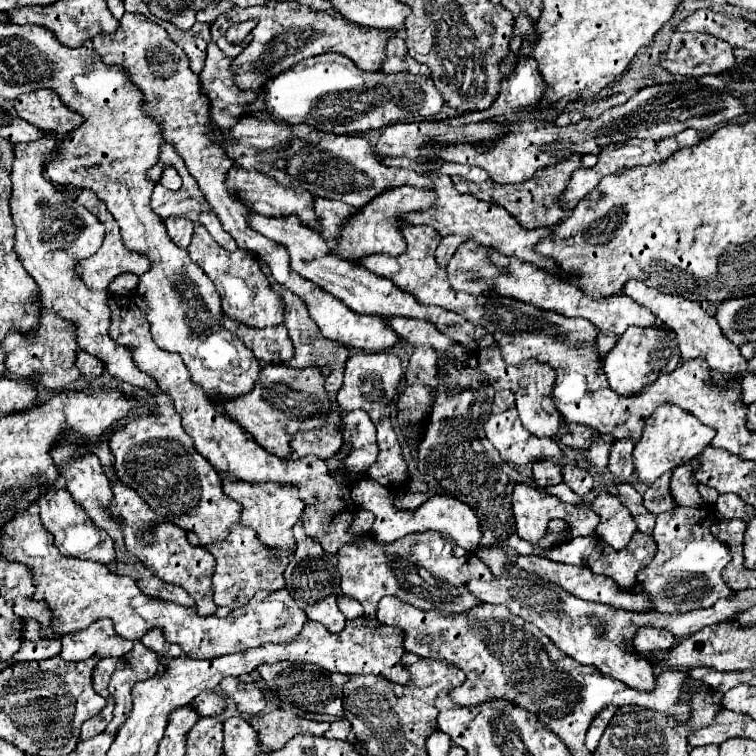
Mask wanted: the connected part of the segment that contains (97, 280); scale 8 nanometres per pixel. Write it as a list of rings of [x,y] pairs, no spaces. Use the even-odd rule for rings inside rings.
[[[85,188],[85,190],[81,190],[81,194],[79,194],[79,202],[83,202],[83,204],[105,224],[105,228],[107,228],[103,246],[101,246],[93,256],[89,256],[87,260],[79,260],[79,268],[77,268],[75,272],[79,272],[79,278],[83,280],[83,284],[87,284],[87,288],[91,288],[91,290],[105,290],[117,274],[123,274],[123,272],[143,274],[143,272],[147,272],[149,260],[147,260],[145,256],[141,256],[141,254],[137,254],[137,252],[131,252],[131,250],[127,250],[127,248],[123,246],[121,234],[119,234],[119,224],[117,224],[115,218],[107,212],[107,206],[103,204],[103,200],[99,200],[99,198],[95,196],[95,192],[91,192],[89,188]]]

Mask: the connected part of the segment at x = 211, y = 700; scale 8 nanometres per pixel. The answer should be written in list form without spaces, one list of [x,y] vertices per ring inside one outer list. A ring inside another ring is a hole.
[[[211,690],[199,694],[199,696],[193,700],[193,704],[195,704],[195,710],[197,710],[201,716],[221,714],[223,708],[227,706],[227,702],[225,702],[223,698],[219,698],[219,696],[215,696]]]

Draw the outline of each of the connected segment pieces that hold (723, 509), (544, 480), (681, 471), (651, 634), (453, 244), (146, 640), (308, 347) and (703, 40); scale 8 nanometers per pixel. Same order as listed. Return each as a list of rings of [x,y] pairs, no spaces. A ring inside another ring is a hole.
[[[721,494],[715,508],[721,518],[745,518],[747,516],[747,504],[735,494]]]
[[[537,460],[533,464],[533,482],[539,484],[541,488],[553,486],[553,484],[561,484],[563,476],[561,476],[561,464],[551,462],[551,460]]]
[[[689,462],[689,464],[681,464],[679,468],[675,468],[669,488],[671,488],[671,496],[675,500],[677,506],[699,506],[703,500],[697,492],[695,482],[691,480],[691,470],[695,468],[697,462]]]
[[[641,628],[635,634],[633,642],[635,642],[635,648],[639,654],[653,654],[663,648],[671,648],[675,638],[671,632],[667,632],[663,628]]]
[[[447,236],[447,238],[443,238],[439,242],[439,246],[437,246],[437,262],[439,262],[439,266],[447,266],[447,262],[451,260],[453,252],[457,250],[457,246],[461,242],[465,242],[465,238],[461,238],[461,236]]]
[[[153,628],[149,630],[143,638],[141,638],[141,644],[147,646],[149,650],[153,650],[155,654],[159,656],[165,656],[165,658],[179,658],[181,656],[181,648],[177,644],[171,644],[163,638],[163,632],[159,628]]]
[[[269,280],[273,290],[283,298],[285,302],[285,328],[289,330],[289,336],[293,340],[293,346],[295,346],[295,358],[289,362],[289,366],[293,368],[307,368],[307,366],[329,366],[331,368],[331,374],[327,376],[325,380],[325,390],[329,396],[335,396],[341,388],[341,382],[343,382],[343,370],[345,370],[345,362],[349,358],[349,348],[339,344],[339,342],[331,342],[327,340],[317,324],[311,320],[311,316],[307,314],[307,306],[303,304],[303,300],[299,300],[299,296],[295,296],[293,292],[287,292],[287,288],[279,288],[279,284],[275,284],[275,280]]]
[[[673,32],[669,48],[661,56],[663,68],[685,76],[719,74],[733,68],[733,64],[733,48],[727,42],[699,32]]]

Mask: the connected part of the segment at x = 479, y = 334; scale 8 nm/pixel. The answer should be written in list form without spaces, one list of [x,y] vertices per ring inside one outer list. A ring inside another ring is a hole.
[[[251,212],[247,222],[251,224],[251,228],[271,240],[275,240],[277,244],[283,244],[289,252],[289,262],[291,268],[301,274],[303,278],[315,282],[319,288],[327,290],[329,294],[333,294],[335,298],[339,298],[345,306],[349,306],[353,312],[357,314],[369,314],[369,316],[379,316],[379,318],[391,318],[391,316],[405,316],[405,318],[417,318],[417,320],[429,320],[433,322],[445,336],[449,336],[451,340],[459,342],[461,346],[469,346],[469,344],[481,344],[487,330],[481,326],[473,326],[471,322],[467,322],[463,316],[443,310],[439,306],[425,306],[415,302],[415,296],[409,296],[407,292],[403,292],[401,288],[397,288],[391,280],[375,276],[373,272],[369,272],[367,268],[359,266],[359,264],[351,264],[347,260],[339,260],[339,256],[333,256],[329,252],[329,244],[319,236],[317,230],[305,226],[295,214],[291,216],[261,216],[257,212]]]

